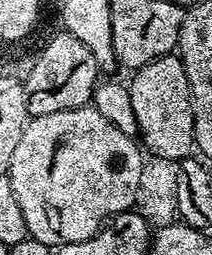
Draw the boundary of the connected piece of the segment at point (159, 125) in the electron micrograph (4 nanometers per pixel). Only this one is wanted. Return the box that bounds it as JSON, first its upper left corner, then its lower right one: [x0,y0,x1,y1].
[128,53,195,160]

